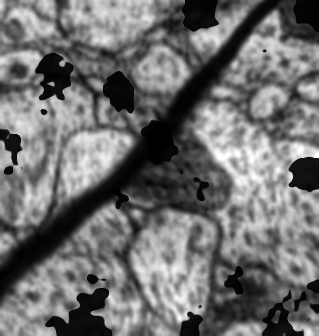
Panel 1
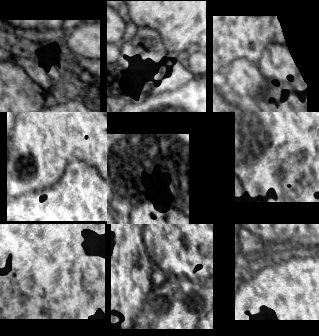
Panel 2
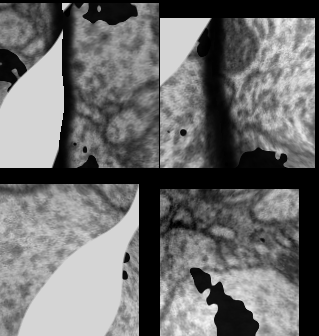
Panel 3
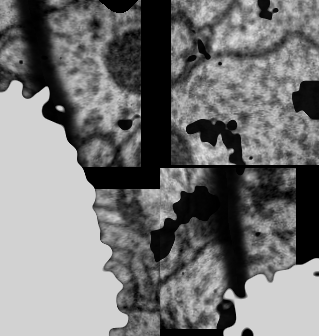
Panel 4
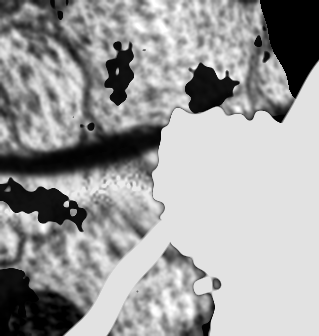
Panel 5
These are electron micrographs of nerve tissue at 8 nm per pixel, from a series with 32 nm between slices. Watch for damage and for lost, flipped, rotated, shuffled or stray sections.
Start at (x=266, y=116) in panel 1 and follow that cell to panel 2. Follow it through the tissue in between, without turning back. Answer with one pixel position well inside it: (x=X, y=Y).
(x=246, y=77)

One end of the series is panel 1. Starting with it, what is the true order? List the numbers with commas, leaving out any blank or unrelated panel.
1, 3, 5, 4, 2

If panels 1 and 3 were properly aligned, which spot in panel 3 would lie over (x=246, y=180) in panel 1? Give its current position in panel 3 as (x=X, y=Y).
(x=268, y=48)

